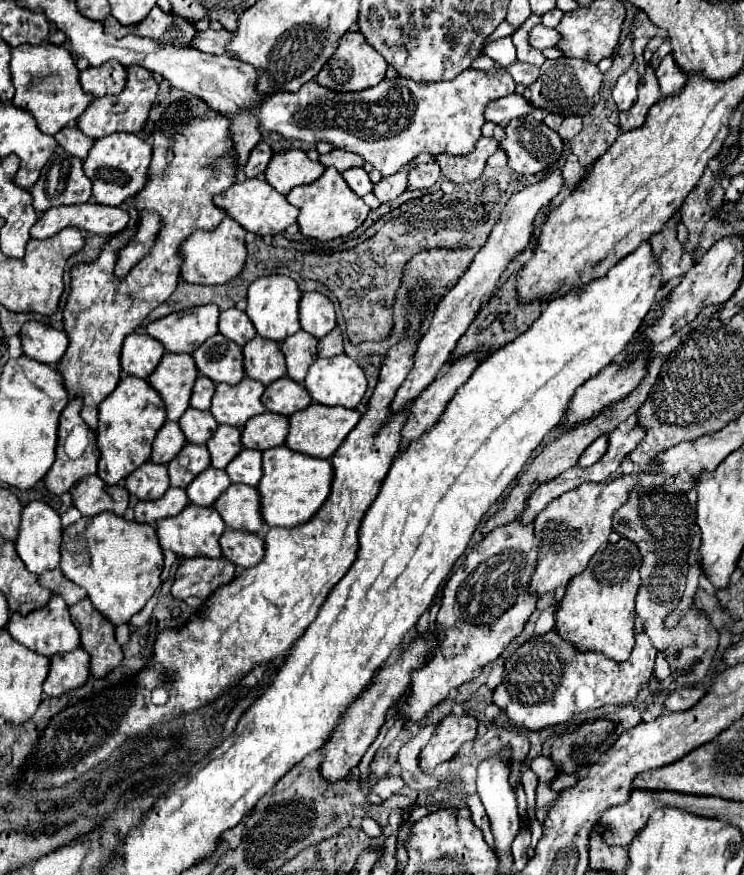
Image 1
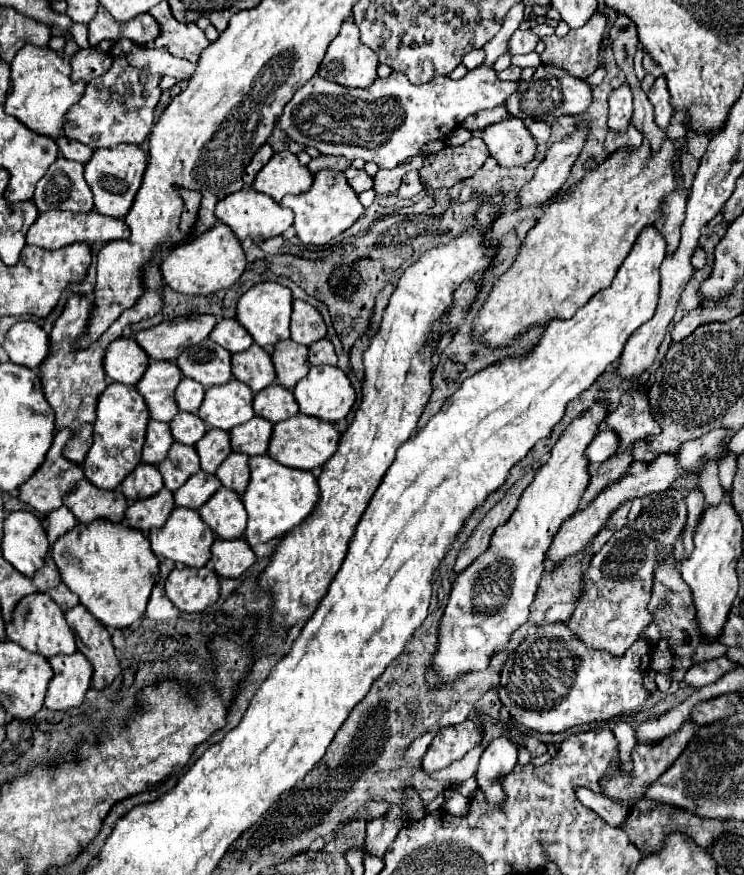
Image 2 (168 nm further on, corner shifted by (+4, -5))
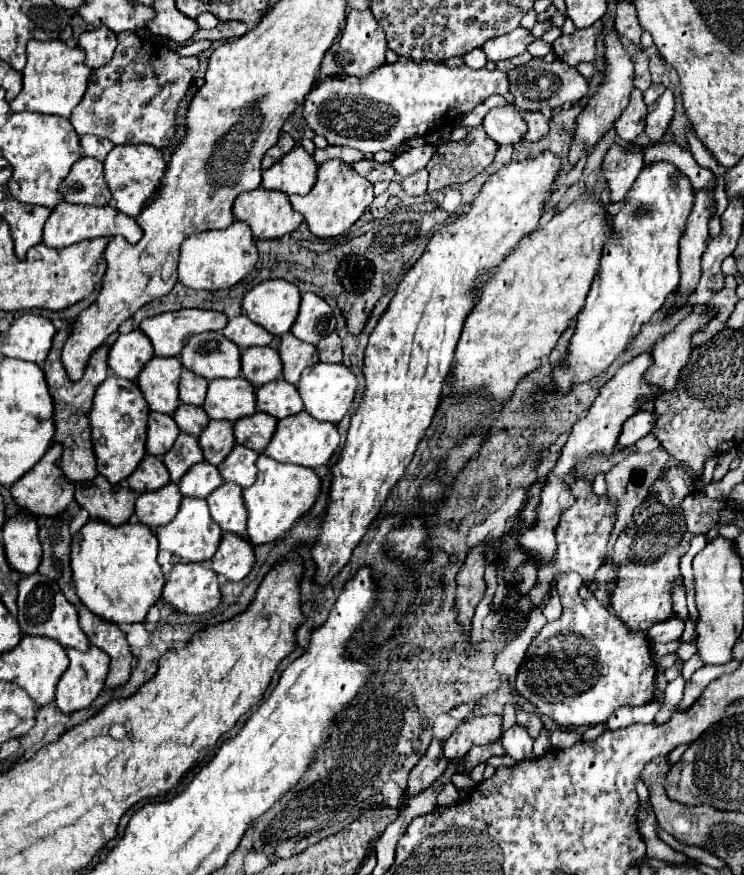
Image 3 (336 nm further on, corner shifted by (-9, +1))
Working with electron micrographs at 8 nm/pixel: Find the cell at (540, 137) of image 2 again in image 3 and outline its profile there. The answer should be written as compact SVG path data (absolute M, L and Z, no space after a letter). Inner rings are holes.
M522 113L522 119L528 125L524 141L538 141L550 129L550 119L546 119L542 113Z

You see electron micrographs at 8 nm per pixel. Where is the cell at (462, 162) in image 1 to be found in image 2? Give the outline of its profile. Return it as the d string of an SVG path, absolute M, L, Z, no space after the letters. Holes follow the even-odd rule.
M475 135L459 147L447 147L435 155L425 157L425 165L419 169L419 175L427 189L453 187L475 175L487 157L489 149L485 147L485 141Z

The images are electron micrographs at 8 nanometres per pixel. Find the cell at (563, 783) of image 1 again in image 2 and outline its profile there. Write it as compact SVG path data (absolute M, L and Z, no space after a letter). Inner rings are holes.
M577 787L575 795L577 795L577 799L579 799L585 807L593 809L595 813L599 813L599 815L601 815L609 825L613 825L613 827L619 827L619 825L623 823L623 819L627 817L627 813L629 813L629 809L631 809L631 805L633 805L633 803L627 805L627 803L619 803L619 801L607 799L605 795L595 793L595 791L589 791L587 787Z

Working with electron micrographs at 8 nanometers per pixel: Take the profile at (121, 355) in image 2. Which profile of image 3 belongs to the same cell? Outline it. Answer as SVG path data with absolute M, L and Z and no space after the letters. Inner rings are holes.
M134 329L126 335L118 335L118 339L108 351L108 367L118 377L134 381L152 357L154 351L150 339L140 329Z

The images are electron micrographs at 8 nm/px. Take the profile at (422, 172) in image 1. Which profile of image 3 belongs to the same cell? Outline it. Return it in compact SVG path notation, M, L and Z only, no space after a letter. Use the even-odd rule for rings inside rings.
M420 169L418 173L412 173L410 177L400 179L400 185L402 185L402 189L408 195L422 195L422 193L426 193L426 183L428 183L428 171L426 169Z

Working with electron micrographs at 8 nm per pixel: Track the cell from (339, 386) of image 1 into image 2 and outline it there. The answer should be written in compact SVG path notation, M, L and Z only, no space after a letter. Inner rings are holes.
M335 365L311 367L309 373L293 389L301 413L325 421L339 421L347 417L355 403L355 389Z

